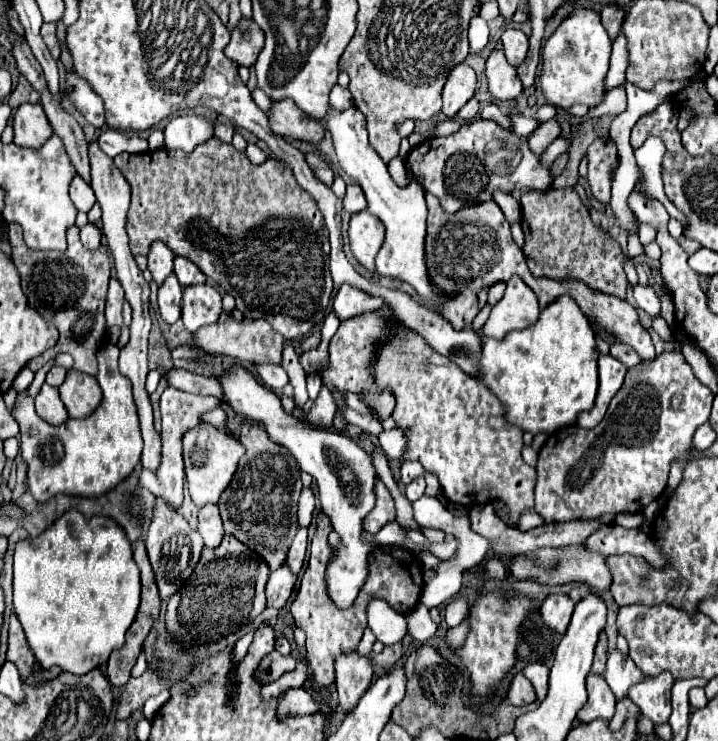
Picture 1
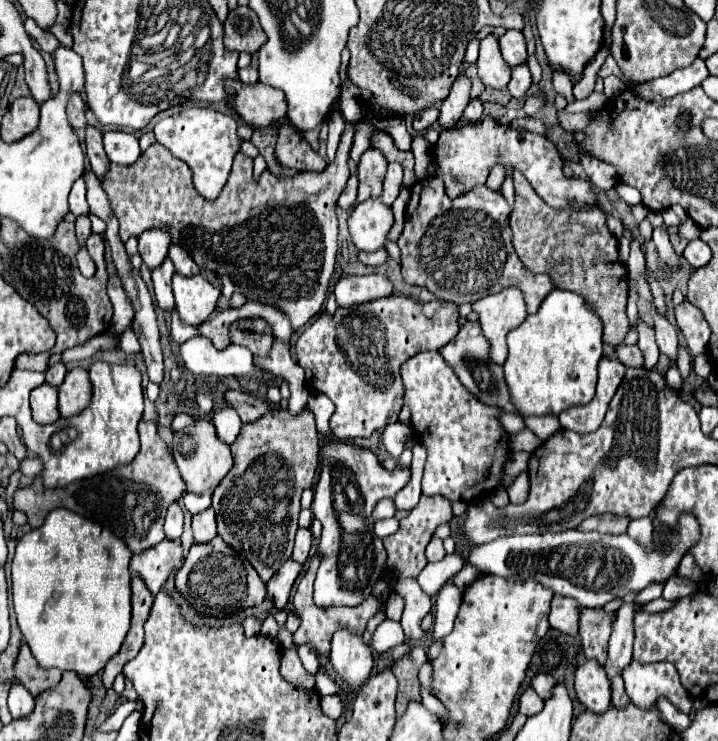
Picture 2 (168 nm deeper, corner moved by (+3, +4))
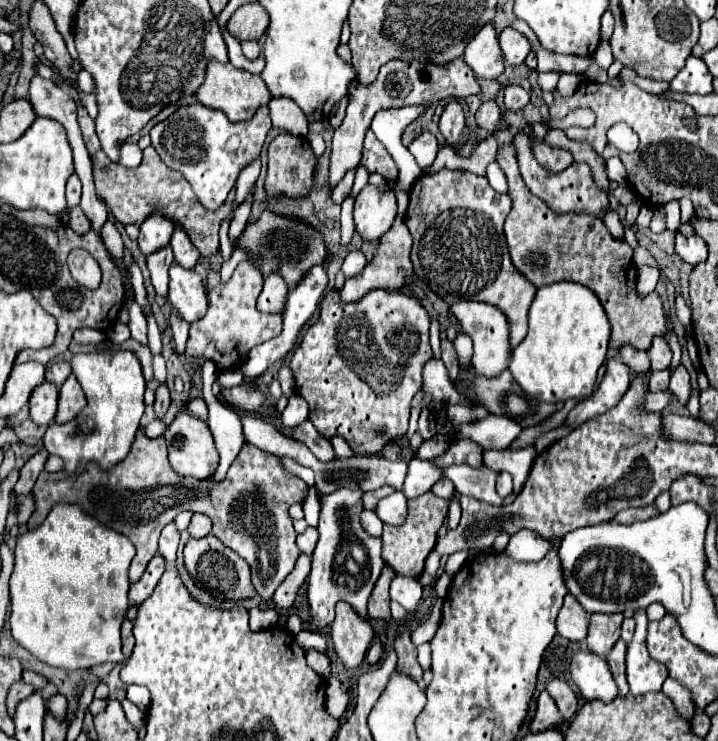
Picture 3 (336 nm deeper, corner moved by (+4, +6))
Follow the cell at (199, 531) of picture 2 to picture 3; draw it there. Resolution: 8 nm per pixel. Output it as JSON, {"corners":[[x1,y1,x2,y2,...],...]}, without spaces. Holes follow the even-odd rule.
{"corners":[[194,514,190,520,190,526,186,530,192,538,202,538,202,536,210,534,210,528,212,528,212,522,204,514]]}

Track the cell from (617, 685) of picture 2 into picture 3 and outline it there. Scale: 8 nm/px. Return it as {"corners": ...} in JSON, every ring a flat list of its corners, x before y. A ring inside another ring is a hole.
{"corners":[[618,640,610,654,606,656,606,662,610,666,610,672,614,676,614,682,620,690,620,694,628,694,628,682,626,682,626,666,624,666,624,656,626,656,626,642]]}

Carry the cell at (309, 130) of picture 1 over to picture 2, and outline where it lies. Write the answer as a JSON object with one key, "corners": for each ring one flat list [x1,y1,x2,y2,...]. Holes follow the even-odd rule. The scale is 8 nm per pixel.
{"corners":[[257,82,255,86,247,84,227,84,231,92,235,92,233,110,249,124,265,128,277,124,281,118,287,118,287,100,285,94,277,88,263,86]]}

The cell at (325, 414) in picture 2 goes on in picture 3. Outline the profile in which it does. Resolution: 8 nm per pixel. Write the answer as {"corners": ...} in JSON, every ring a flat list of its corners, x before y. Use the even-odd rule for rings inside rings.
{"corners":[[334,436,334,438,330,438,330,442,332,442,338,458,352,458,352,456,354,456,354,452,352,452,352,448,346,444,346,440,340,440,340,438]]}

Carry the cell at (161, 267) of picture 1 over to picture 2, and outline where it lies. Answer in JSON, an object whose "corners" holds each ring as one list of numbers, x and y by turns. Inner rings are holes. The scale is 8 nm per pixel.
{"corners":[[147,230,139,236,139,254,147,268,155,270,167,258,167,248,171,244,171,236,165,230]]}

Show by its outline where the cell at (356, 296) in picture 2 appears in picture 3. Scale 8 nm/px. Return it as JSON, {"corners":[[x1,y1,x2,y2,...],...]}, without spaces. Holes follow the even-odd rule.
{"corners":[[396,218,392,228,378,240,378,250,374,254,374,258,366,264,366,268,354,276,354,278,346,278,344,288,340,290,340,296,344,302,358,302,358,298,366,296,370,290,376,288,384,288,384,290,400,290,408,284,408,278,414,278,414,270,412,270,412,262,410,262,410,248,412,248,412,236,404,224,402,218]]}

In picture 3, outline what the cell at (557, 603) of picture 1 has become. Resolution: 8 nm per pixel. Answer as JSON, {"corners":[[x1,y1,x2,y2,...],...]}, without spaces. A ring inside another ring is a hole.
{"corners":[[568,594,564,598,564,606,558,614,558,634,572,642,582,642,588,634,588,612,580,606,580,602]]}

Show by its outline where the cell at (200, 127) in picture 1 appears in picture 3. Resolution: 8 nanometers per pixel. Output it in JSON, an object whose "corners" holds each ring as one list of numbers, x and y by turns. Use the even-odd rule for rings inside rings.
{"corners":[[196,102,180,106,172,116,158,122,150,130,150,138,162,162,186,176,202,206,208,210,218,210,224,204,228,192,234,188,238,174,260,156,264,138,270,128,272,124,268,106,260,106,252,120,234,124,226,118,224,112,206,108]]}

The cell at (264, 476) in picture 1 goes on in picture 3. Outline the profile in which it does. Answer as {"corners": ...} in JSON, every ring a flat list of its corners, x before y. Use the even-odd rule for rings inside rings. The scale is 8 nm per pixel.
{"corners":[[138,430,136,440,130,448,130,454,110,470,102,470,98,464,88,464,84,468,84,472,72,474,72,476,66,472,54,472,54,474,42,472,38,476,38,482,34,484,34,490,32,490,34,498,36,498,36,512,28,520,28,528,30,530,38,528,44,522,44,518,48,516,48,512,52,510,52,506,58,502,84,506,86,512,90,512,94,518,98,518,98,522,102,522,104,526,110,526,112,530,116,530,124,536,128,536,130,542,134,544,136,556,134,556,132,566,130,566,130,584,134,584,142,578,148,562,154,558,156,548,158,548,158,536,160,536,162,528,166,524,170,524,182,510,202,512,214,522,212,534,216,538,220,538,220,542,224,546,232,548,236,554,240,554,250,564,252,584,254,584,258,596,262,600,272,600,274,590,294,570,296,558,300,556,300,550,296,546,296,532,292,528,288,508,292,504,300,502,306,490,308,490,306,482,302,482,298,478,290,478,274,454,258,450,256,446,250,446,250,444,244,444,238,458,232,462,230,470,226,472,224,480,214,482,212,478,206,478,206,480,198,480,198,478,190,478,190,476,184,478,172,470,172,466,168,462,164,438,160,436,160,438,150,440,150,438,142,436,142,430]]}

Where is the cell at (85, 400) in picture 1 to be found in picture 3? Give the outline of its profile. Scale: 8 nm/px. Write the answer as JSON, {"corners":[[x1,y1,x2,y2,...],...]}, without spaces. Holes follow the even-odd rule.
{"corners":[[72,374,62,386,60,386,60,398,58,398,58,412,56,412,56,424,66,424,78,416,78,412,86,406,86,396]]}

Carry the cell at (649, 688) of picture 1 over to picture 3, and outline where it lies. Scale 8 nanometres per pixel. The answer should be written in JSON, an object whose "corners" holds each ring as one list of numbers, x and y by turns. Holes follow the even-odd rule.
{"corners":[[638,610,636,616,636,632,632,642,628,644,626,652,626,672,628,672,628,684,630,692,634,696,646,694,646,692,658,692,668,678,666,666,652,660,646,650,646,610]]}

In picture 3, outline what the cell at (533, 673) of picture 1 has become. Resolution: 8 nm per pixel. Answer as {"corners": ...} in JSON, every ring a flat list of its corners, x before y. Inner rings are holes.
{"corners":[[552,680,552,682,548,682,546,692,556,700,562,716,566,720,570,720,574,716,574,712,578,710,578,700,576,700,576,694,572,692,572,688,562,680]]}

